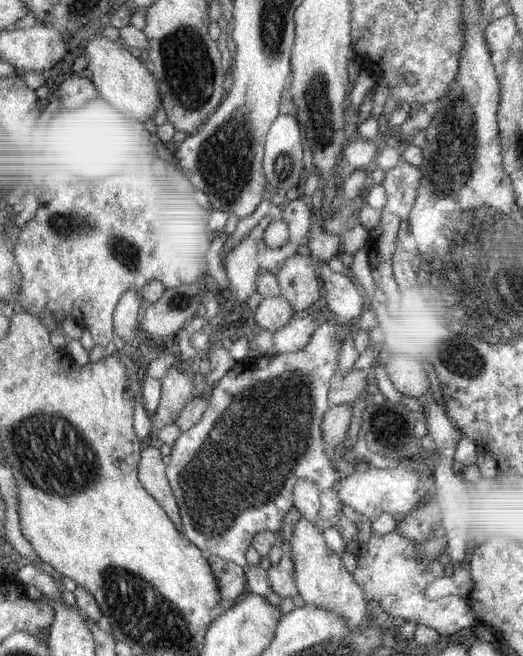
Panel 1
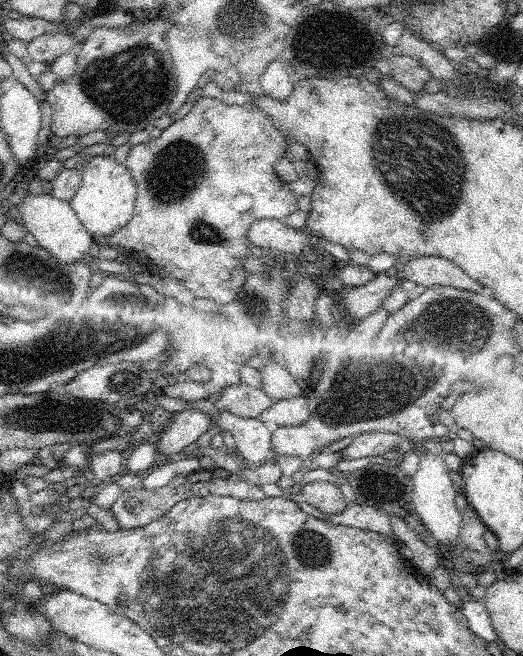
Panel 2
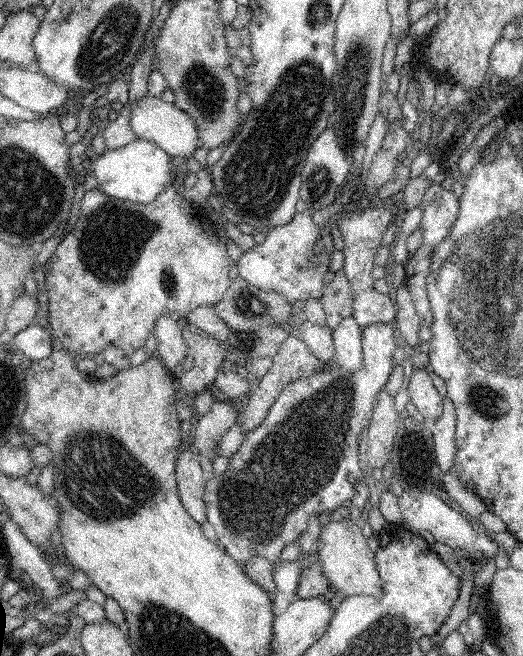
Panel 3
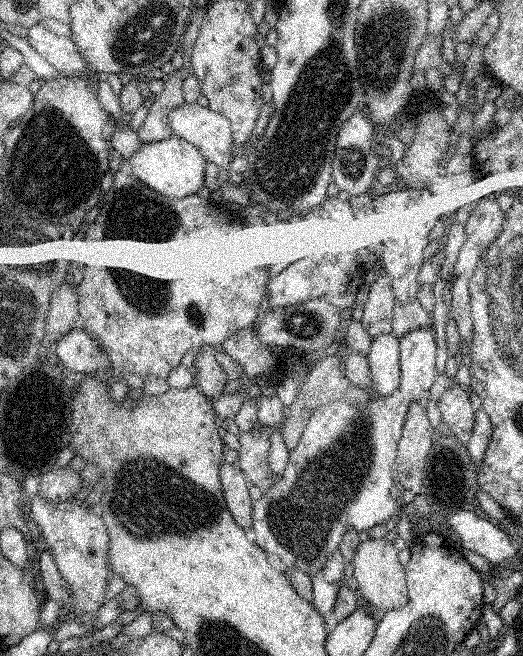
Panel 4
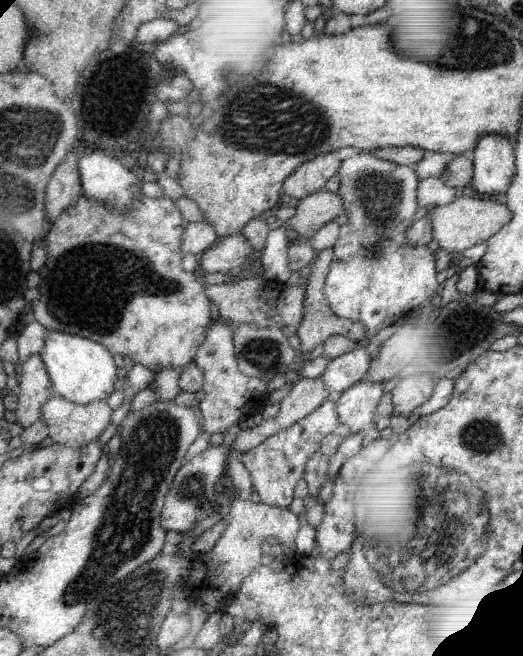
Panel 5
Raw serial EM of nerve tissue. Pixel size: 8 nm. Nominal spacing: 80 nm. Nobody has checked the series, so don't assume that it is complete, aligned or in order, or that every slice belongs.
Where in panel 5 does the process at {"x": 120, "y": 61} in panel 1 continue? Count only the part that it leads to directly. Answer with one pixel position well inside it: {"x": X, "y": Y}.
{"x": 78, "y": 427}

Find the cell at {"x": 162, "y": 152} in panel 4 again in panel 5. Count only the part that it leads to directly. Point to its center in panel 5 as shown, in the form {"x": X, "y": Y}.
{"x": 80, "y": 371}

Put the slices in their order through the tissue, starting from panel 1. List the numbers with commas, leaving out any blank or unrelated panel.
1, 2, 3, 4, 5

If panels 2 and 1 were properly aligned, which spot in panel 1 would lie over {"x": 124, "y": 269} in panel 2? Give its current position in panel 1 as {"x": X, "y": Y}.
{"x": 173, "y": 166}

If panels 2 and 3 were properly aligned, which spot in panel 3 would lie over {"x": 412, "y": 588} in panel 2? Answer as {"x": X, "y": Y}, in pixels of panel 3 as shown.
{"x": 507, "y": 495}

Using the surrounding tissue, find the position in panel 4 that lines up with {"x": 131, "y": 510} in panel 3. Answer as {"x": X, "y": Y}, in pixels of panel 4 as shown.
{"x": 177, "y": 524}

